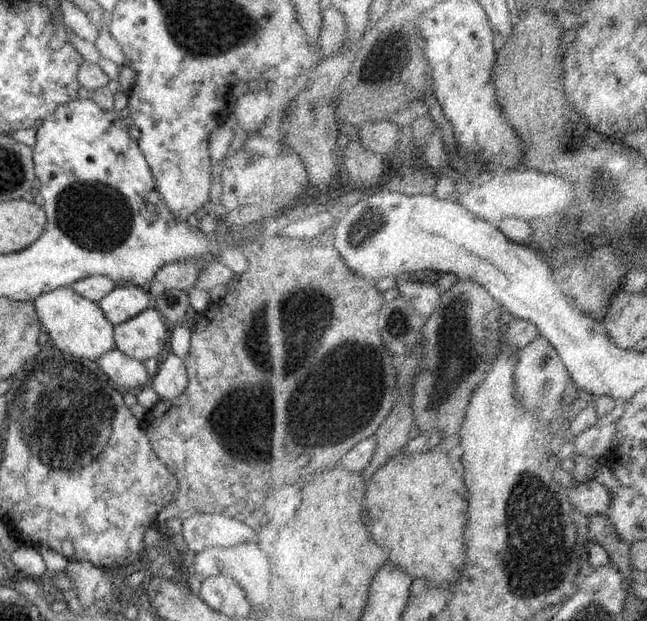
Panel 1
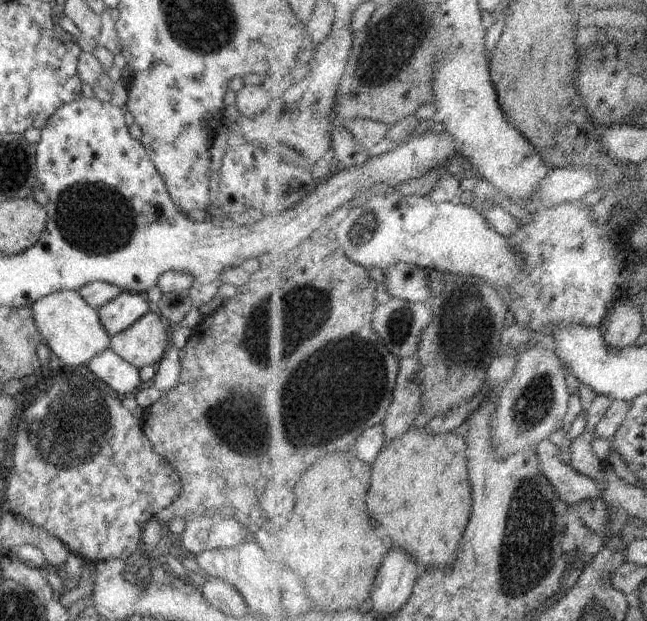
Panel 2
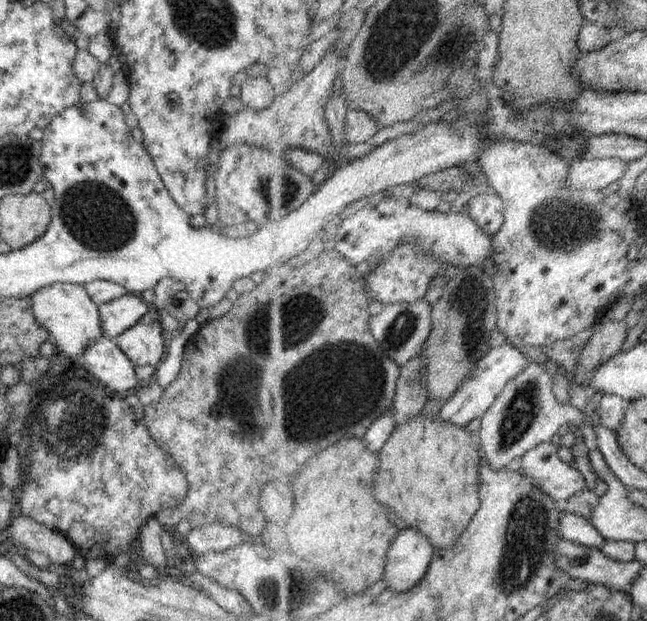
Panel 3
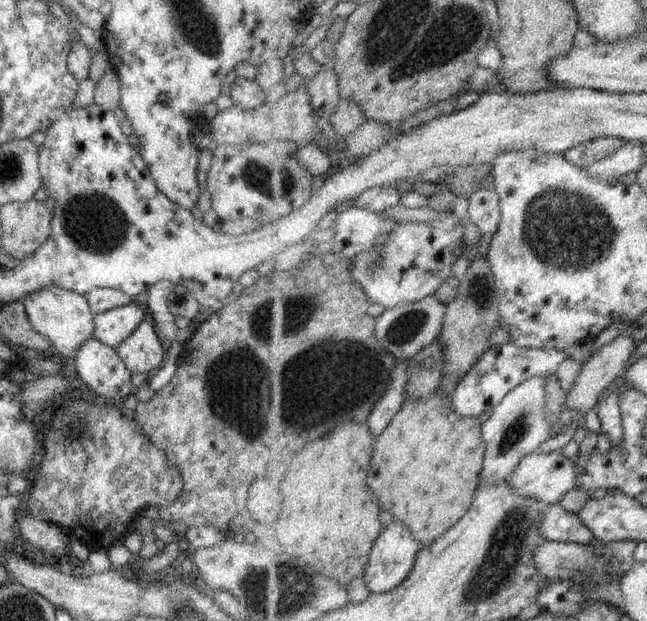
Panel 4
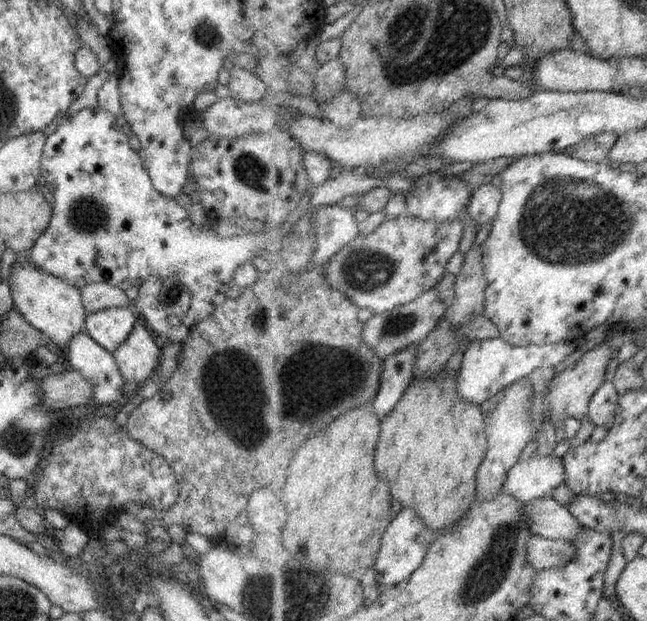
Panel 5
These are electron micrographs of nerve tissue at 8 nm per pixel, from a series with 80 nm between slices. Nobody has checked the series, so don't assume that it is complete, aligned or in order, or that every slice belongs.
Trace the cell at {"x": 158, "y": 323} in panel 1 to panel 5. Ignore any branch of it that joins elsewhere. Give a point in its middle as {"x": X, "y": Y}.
{"x": 137, "y": 359}

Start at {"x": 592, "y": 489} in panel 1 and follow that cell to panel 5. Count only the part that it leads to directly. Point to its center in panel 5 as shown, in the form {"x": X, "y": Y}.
{"x": 528, "y": 480}

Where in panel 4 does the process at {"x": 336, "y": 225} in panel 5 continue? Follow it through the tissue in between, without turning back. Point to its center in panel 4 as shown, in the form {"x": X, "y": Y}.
{"x": 356, "y": 231}

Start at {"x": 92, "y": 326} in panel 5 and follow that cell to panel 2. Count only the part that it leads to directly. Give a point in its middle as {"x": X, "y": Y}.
{"x": 121, "y": 313}

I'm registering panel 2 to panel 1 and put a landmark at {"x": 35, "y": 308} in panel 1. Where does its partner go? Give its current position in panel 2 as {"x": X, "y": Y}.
{"x": 35, "y": 314}

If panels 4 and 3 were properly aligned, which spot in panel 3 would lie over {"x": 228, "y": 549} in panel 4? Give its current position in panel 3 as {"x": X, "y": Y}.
{"x": 235, "y": 553}

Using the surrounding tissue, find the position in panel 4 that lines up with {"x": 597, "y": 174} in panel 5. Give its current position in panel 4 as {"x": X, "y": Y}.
{"x": 594, "y": 180}

